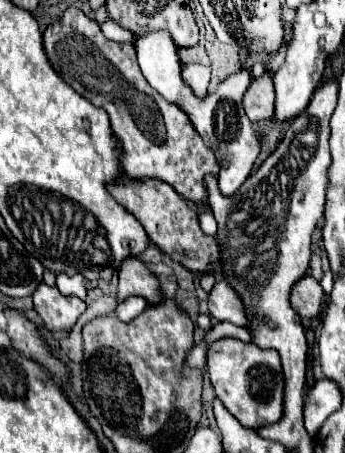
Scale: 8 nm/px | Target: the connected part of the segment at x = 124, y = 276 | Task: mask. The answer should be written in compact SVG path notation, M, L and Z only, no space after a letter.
M126 258L126 260L132 260L132 266L130 262L124 262L120 266L118 302L124 302L130 296L144 296L148 302L154 302L154 304L162 302L156 276L138 258Z

